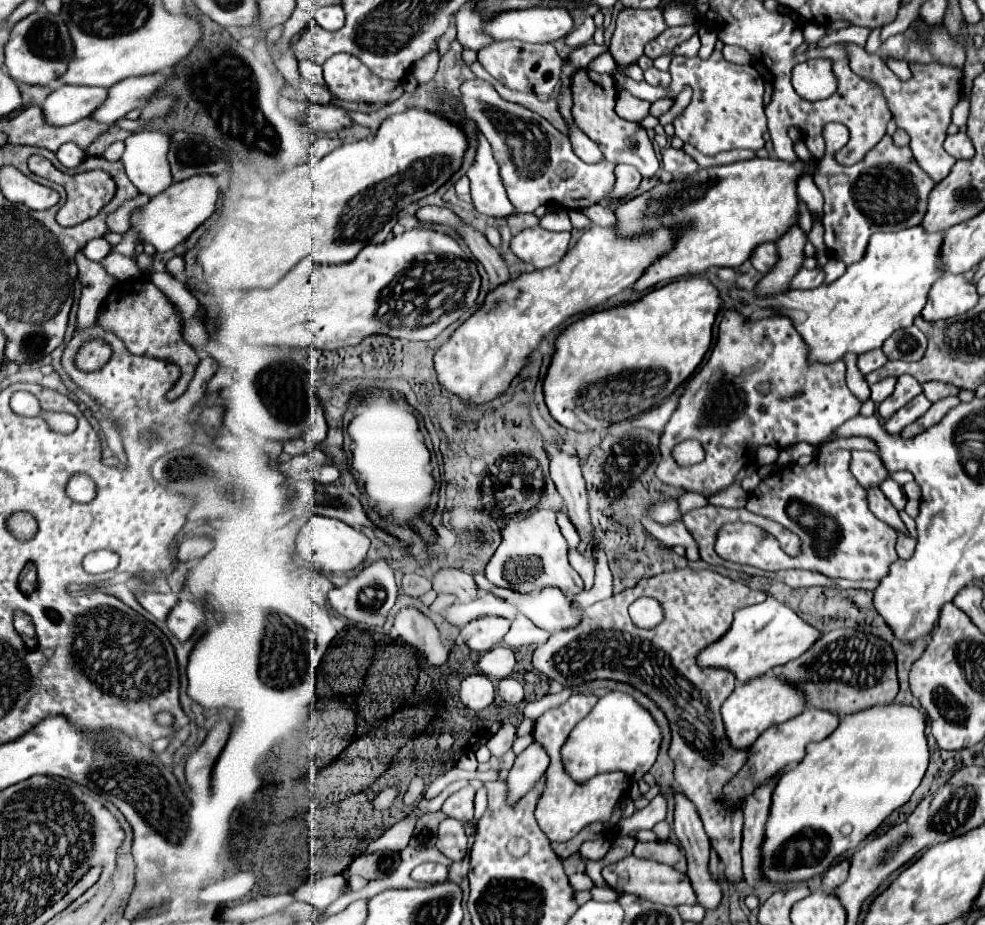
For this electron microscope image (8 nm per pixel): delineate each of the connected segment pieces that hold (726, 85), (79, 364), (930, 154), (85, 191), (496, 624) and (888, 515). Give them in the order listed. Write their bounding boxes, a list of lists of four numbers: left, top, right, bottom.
[[613,51,767,155],[75,339,111,371],[847,43,965,183],[29,155,117,227],[461,615,509,653],[867,487,907,531]]

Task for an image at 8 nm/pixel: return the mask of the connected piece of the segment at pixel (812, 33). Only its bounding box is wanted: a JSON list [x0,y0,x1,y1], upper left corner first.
[803,22,826,44]

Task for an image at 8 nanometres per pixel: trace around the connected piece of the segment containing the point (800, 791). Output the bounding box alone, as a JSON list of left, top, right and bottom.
[763,705,929,881]

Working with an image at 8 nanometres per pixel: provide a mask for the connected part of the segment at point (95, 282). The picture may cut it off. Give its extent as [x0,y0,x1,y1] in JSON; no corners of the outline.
[75,251,115,327]

